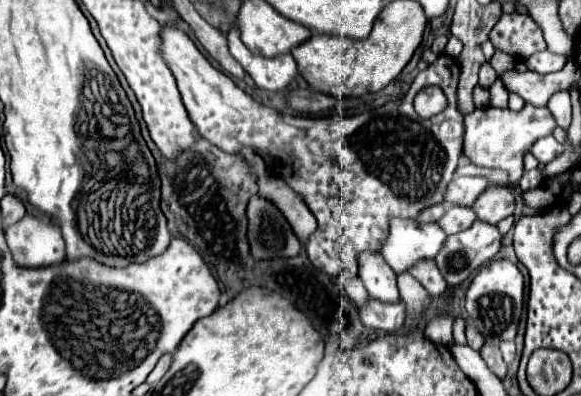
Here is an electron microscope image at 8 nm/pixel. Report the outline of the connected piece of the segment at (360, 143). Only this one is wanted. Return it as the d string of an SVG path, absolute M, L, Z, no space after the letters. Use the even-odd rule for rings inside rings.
M163 25L159 31L159 37L161 37L159 55L165 61L165 65L171 69L177 81L183 105L189 113L189 119L197 127L199 135L227 153L235 153L241 147L257 147L257 149L267 151L273 157L275 173L281 175L287 181L287 185L303 197L303 201L307 203L307 207L311 209L311 213L315 215L319 223L317 231L311 235L309 243L305 245L307 255L317 270L329 273L331 277L339 277L341 269L344 268L346 278L357 277L359 273L358 253L381 251L379 247L389 233L391 217L415 219L423 209L443 203L447 185L451 183L459 157L463 153L461 149L463 115L459 115L455 107L455 87L459 83L459 65L453 57L439 55L435 63L431 63L425 71L421 71L415 77L407 95L399 101L387 103L371 113L361 113L355 117L309 119L309 117L293 117L289 113L279 113L271 107L265 107L253 101L227 75L217 71L179 27ZM429 85L441 87L441 91L447 97L447 109L431 119L421 119L413 109L413 99L423 87L429 87Z

